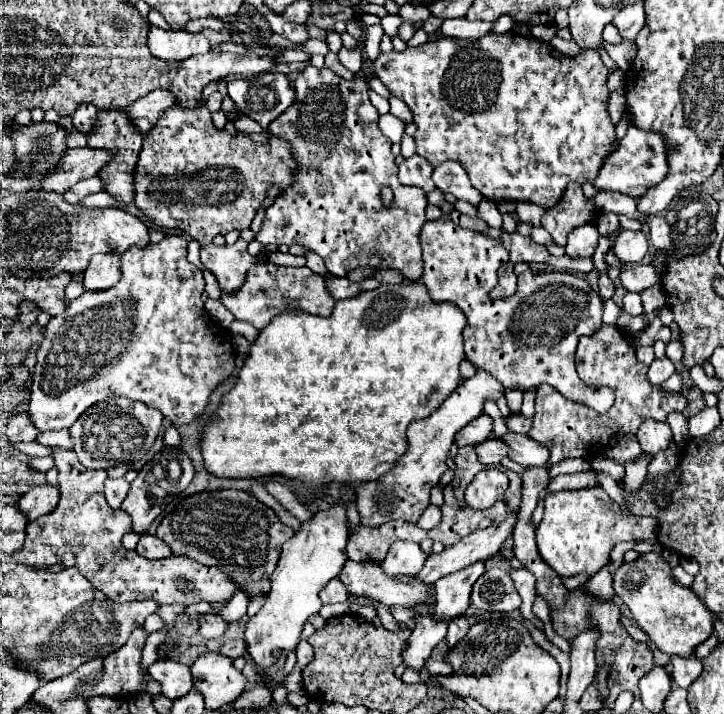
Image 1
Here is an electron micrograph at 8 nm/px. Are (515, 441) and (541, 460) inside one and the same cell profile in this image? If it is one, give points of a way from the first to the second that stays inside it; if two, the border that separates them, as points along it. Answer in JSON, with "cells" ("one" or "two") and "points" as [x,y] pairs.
{"cells":"one","points":[[526,451]]}

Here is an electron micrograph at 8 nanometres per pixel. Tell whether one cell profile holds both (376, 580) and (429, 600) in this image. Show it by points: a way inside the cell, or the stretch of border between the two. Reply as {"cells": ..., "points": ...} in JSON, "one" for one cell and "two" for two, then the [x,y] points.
{"cells":"one","points":[[402,589]]}

